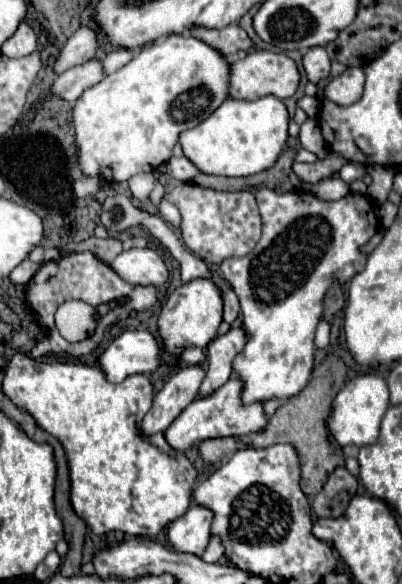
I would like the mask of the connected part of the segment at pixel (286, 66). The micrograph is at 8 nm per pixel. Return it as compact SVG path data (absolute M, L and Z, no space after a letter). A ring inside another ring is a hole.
M255 50L255 52L249 52L243 60L229 64L229 96L237 100L257 100L267 94L273 94L283 100L293 96L297 86L299 86L297 64L285 54Z

